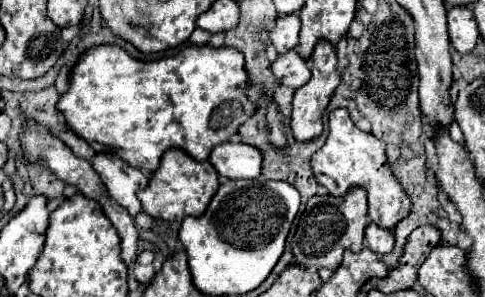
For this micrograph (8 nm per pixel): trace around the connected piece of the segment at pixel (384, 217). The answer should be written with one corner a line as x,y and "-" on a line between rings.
335,108
329,114
329,136
325,146
311,156
311,168
321,186
327,188
333,196
343,196
353,184
363,186
369,198
369,218
381,228
393,228
401,218
411,212
411,200
403,192
401,184
391,176
387,168
383,142
373,134
359,130
349,118
347,108

